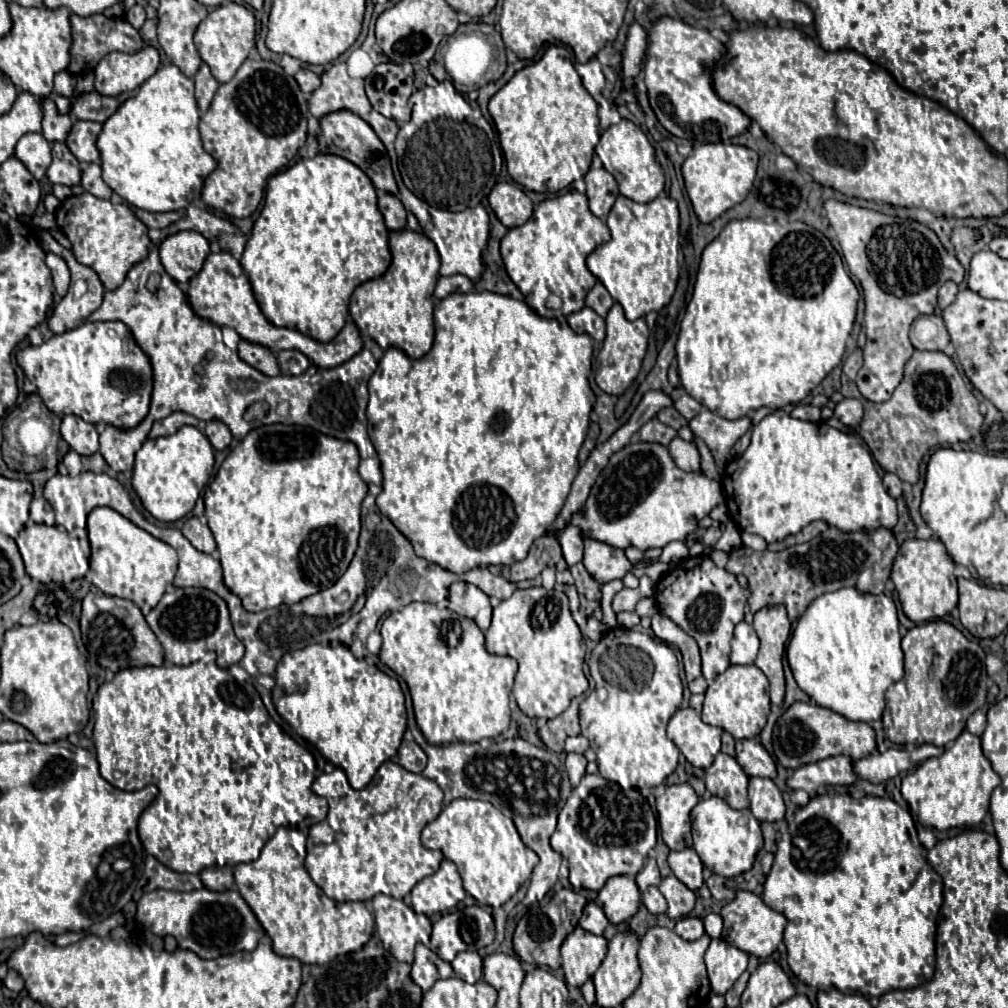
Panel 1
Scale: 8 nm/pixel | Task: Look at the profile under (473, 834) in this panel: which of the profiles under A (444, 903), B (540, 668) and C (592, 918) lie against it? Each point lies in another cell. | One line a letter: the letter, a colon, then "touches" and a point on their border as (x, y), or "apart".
A: touches (458, 872)
B: apart
C: apart

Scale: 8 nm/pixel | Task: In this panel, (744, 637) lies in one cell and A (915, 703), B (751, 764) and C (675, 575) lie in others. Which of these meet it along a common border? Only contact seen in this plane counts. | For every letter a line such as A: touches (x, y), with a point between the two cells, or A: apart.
A: apart
B: apart
C: touches (731, 640)

